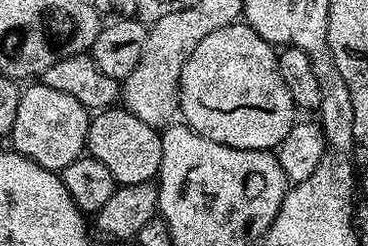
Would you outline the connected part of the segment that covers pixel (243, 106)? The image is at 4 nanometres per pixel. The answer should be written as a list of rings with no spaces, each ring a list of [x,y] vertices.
[[[238,23],[211,31],[211,35],[191,51],[183,65],[179,113],[184,124],[199,135],[232,149],[276,150],[295,124],[295,106],[287,91],[287,83],[283,83],[283,75],[279,75],[277,55],[278,50],[264,41],[249,24]]]

